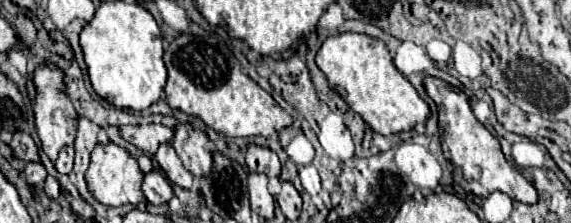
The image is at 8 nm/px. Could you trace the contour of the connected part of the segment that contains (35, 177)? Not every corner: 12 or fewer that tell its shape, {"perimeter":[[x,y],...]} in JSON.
{"perimeter":[[27,163],[25,177],[32,188],[43,188],[47,171],[41,163]]}

